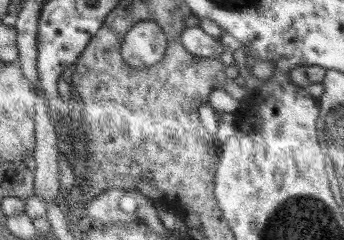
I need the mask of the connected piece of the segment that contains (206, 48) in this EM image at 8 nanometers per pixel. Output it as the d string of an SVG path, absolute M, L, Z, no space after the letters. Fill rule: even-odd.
M200 26L190 27L182 31L180 43L186 51L203 58L204 60L219 59L227 51L222 42L205 32Z

